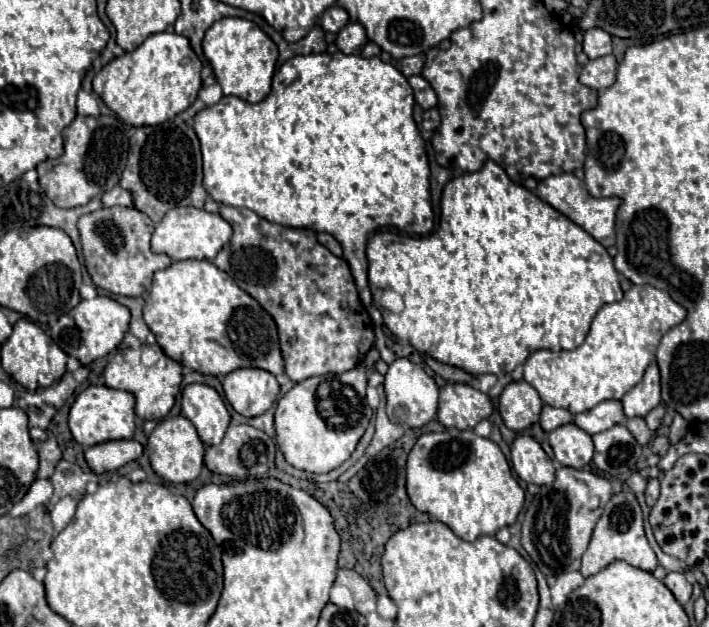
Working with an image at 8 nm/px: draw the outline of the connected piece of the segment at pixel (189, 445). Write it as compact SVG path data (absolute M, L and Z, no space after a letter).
M176 416L176 418L164 418L158 422L158 426L152 430L152 434L148 436L148 444L146 444L148 456L150 456L150 466L152 470L164 478L166 482L192 482L198 478L202 466L204 466L204 444L196 432L196 428L192 426L192 422L184 416Z

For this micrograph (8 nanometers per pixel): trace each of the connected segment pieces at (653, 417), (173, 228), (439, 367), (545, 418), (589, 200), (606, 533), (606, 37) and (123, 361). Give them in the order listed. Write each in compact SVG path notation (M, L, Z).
M658 406L658 408L654 408L644 420L646 420L646 424L648 424L648 428L652 430L652 432L656 432L658 428L660 428L660 424L662 424L662 416L664 416L664 408L662 406Z
M178 206L156 224L152 234L152 252L168 254L172 260L212 260L230 240L232 228L220 214L210 214L192 206Z
M424 356L424 360L426 360L426 364L428 364L440 378L444 378L444 380L452 380L452 382L470 382L470 380L474 380L472 374L468 374L468 372L464 372L464 370L460 370L460 368L442 364L442 362L438 362L438 360L434 360L434 358L428 358L428 356Z
M544 406L542 414L540 414L540 426L546 432L552 432L558 426L570 424L572 422L572 414L564 408L554 408L554 406Z
M558 174L558 176L548 176L538 182L536 196L544 202L548 202L552 208L568 216L572 222L582 226L594 240L598 240L602 246L614 246L616 242L616 230L614 230L614 220L616 220L616 210L620 206L620 198L594 198L588 194L586 186L582 180L578 180L574 174Z
M632 492L614 494L610 498L610 502L606 504L604 514L598 520L598 524L594 528L594 534L592 534L592 540L590 540L584 556L582 556L580 572L582 572L584 578L592 576L592 574L598 574L602 568L606 568L614 560L626 560L630 566L640 568L640 570L648 570L648 572L652 572L658 566L656 554L654 554L654 550L650 548L650 544L644 536L640 504L638 504L638 500Z
M600 28L584 32L584 52L590 60L612 54L612 36Z
M158 344L152 346L154 352L158 354L158 362L154 366L144 366L142 360L140 360L140 354L142 350L134 350L134 348L126 348L126 350L120 350L116 354L110 356L110 362L106 364L104 368L104 382L108 388L114 388L114 390L126 390L130 394L134 394L134 412L138 418L142 420L160 420L164 418L170 408L174 406L174 400L176 400L176 394L180 390L180 382L182 382L182 366L168 358L162 348Z

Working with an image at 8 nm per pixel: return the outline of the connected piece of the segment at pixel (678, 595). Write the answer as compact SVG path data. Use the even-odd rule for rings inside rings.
M668 572L668 576L664 578L664 584L670 588L670 592L674 594L674 598L680 604L686 604L692 596L692 584L686 580L684 574L680 572Z

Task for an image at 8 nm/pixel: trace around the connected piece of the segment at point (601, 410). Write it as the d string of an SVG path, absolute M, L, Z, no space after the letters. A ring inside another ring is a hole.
M618 400L600 402L596 408L574 416L574 424L578 428L582 428L584 432L588 432L590 436L598 434L598 432L604 432L604 430L608 430L616 424L622 424L622 422L626 422L626 416L624 416Z

